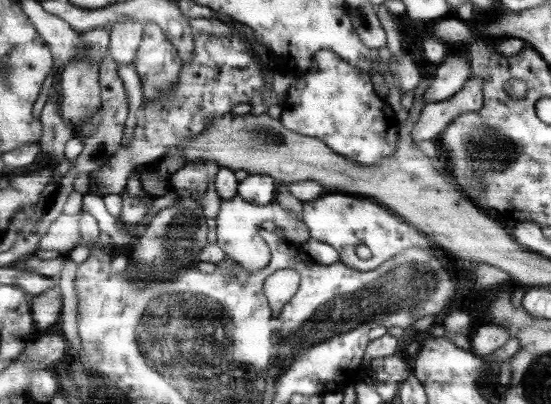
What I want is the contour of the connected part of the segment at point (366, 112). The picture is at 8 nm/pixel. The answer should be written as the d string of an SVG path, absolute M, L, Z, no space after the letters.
M330 50L318 51L314 55L312 64L305 73L294 78L288 87L286 99L280 107L282 112L278 120L287 129L321 140L325 145L334 148L335 153L346 156L348 160L368 166L379 163L380 158L386 158L396 151L397 136L400 132L396 113L389 108L388 102L382 101L381 97L376 95L368 73L347 64Z

